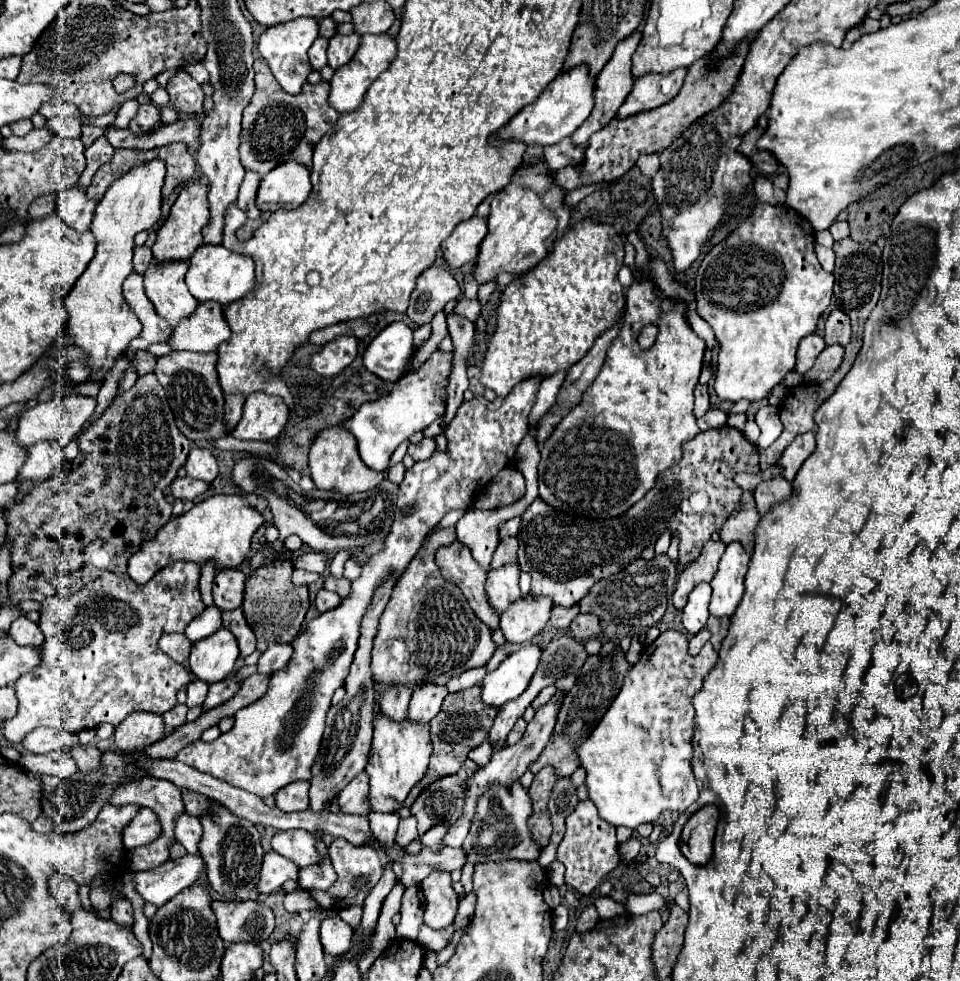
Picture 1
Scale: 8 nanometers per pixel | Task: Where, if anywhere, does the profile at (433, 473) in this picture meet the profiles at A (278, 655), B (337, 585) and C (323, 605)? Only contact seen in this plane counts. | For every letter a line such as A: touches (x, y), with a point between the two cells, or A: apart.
A: touches (288, 660)
B: touches (349, 590)
C: touches (333, 607)

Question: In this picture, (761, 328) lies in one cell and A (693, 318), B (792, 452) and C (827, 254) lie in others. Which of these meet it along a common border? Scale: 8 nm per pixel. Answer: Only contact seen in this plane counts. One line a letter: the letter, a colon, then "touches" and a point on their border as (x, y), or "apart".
A: touches (708, 325)
B: apart
C: touches (818, 259)

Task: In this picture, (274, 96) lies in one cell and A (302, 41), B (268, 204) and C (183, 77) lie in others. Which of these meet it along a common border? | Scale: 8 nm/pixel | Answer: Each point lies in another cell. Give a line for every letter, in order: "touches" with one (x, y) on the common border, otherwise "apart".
A: touches (276, 79)
B: touches (287, 161)
C: apart

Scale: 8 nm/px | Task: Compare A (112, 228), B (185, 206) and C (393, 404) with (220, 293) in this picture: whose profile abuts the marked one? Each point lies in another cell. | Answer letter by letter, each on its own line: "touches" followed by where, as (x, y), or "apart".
A: apart
B: touches (194, 252)
C: apart

